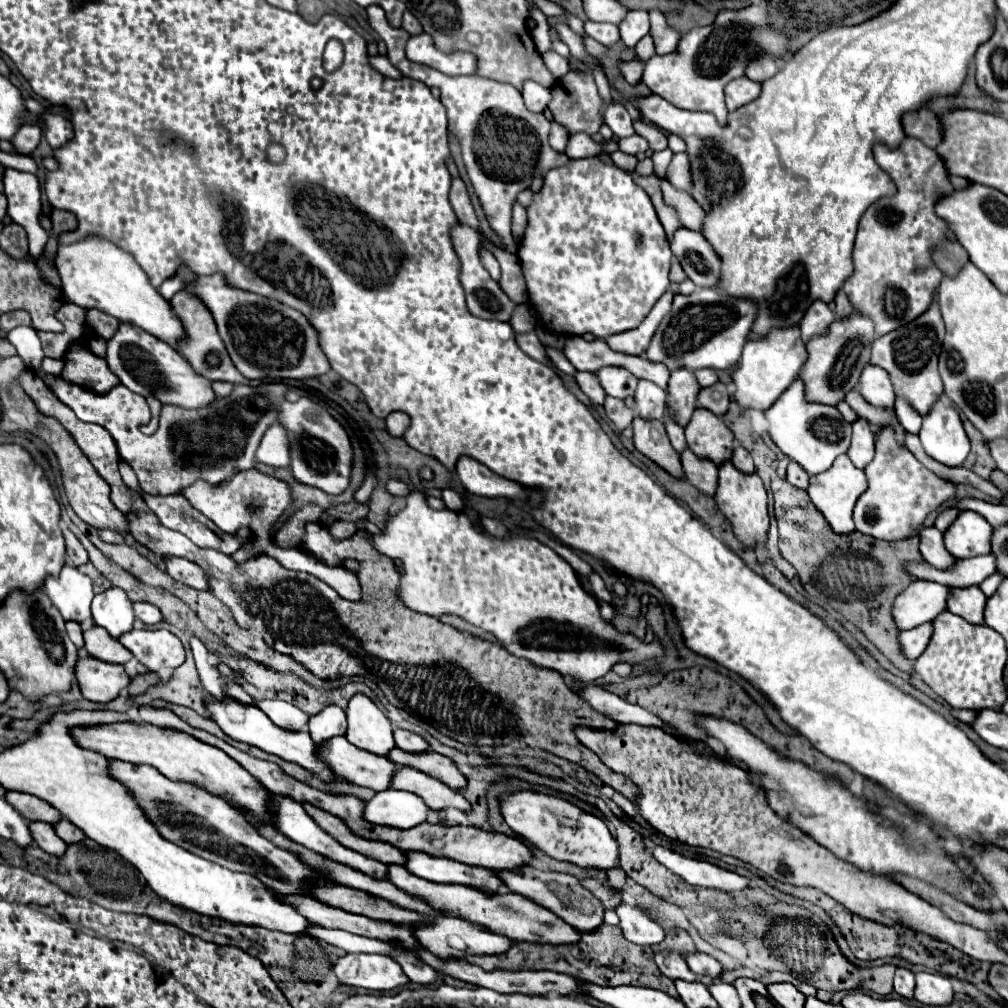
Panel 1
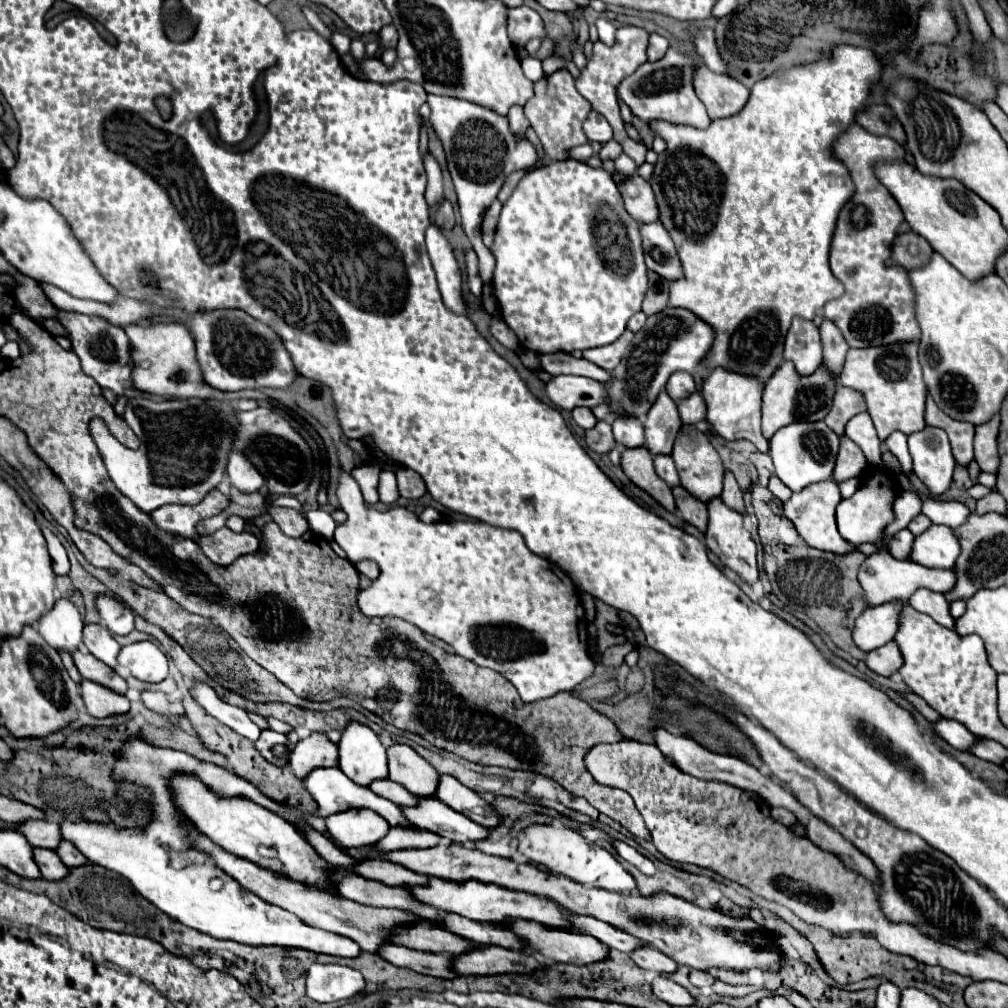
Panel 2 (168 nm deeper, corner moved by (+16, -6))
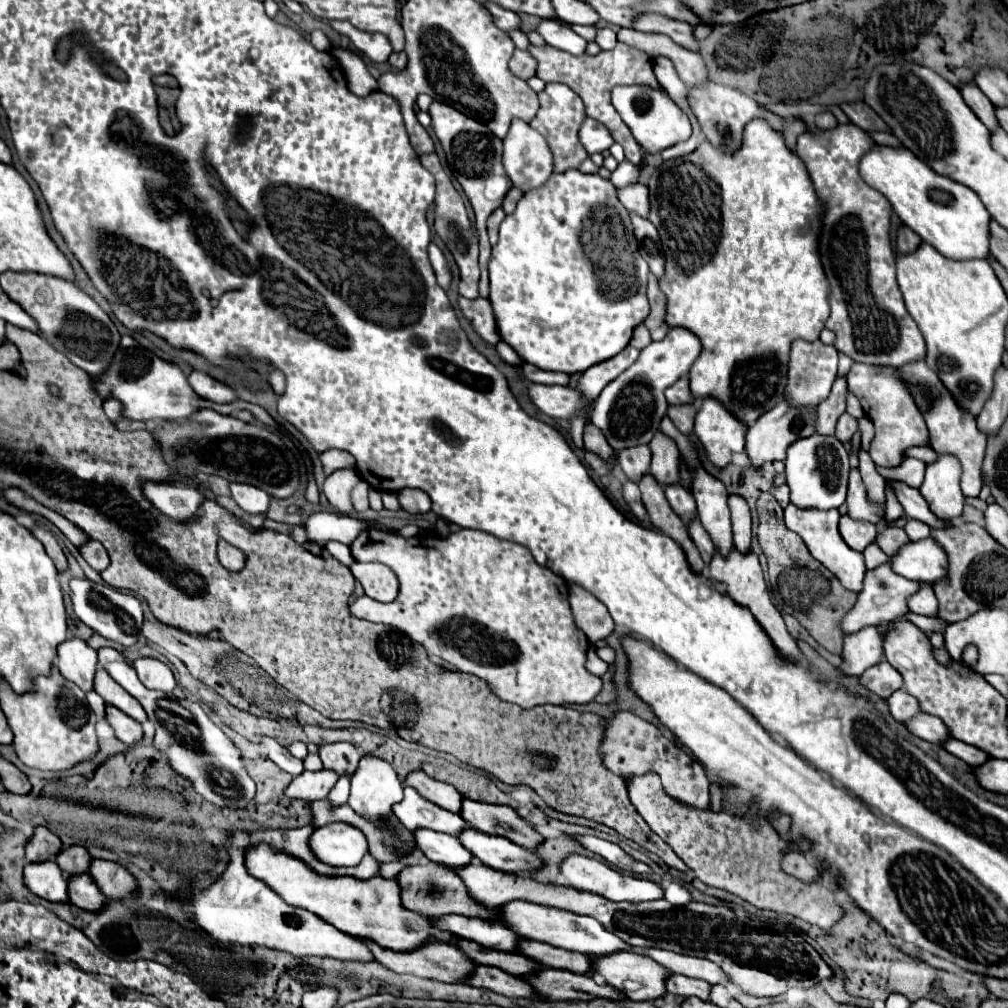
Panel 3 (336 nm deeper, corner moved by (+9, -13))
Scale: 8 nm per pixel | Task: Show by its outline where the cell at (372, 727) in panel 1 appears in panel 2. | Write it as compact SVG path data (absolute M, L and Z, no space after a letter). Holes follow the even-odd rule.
M348 722L338 742L340 748L340 770L360 786L376 778L388 776L386 748L372 728L360 722Z

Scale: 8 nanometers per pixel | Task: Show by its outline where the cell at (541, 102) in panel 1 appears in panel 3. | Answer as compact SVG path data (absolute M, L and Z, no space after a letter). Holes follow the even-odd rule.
M513 121L507 131L507 137L503 139L503 167L513 187L527 193L531 189L541 187L549 179L549 175L553 173L553 155L547 147L547 141L535 129L531 129L529 123Z

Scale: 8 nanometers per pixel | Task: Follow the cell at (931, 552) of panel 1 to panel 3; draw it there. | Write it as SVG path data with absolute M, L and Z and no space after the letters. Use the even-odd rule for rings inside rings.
M891 525L891 527L885 527L883 531L877 533L875 543L881 547L883 553L887 553L889 557L893 557L893 553L897 553L901 545L909 543L909 537L907 537L907 533L901 527Z

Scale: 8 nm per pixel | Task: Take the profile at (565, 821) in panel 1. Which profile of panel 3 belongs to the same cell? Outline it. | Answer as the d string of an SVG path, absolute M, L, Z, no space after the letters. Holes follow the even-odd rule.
M571 855L567 861L561 863L561 873L567 877L569 885L581 891L589 891L589 893L597 893L601 897L607 897L609 901L633 901L633 903L641 903L641 901L657 901L663 899L663 887L655 881L643 879L643 877L633 877L633 875L623 875L615 869L611 869L609 865L605 865L603 861L597 859L589 859L583 855Z

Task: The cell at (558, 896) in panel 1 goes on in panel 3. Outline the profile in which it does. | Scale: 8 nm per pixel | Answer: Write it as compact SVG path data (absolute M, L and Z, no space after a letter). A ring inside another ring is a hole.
M647 949L647 957L655 959L657 963L671 969L673 973L679 973L679 975L685 975L685 977L701 979L701 981L707 981L711 985L731 983L729 975L723 973L723 969L719 969L713 961L707 961L707 959L681 955L681 953L673 953L673 951L667 951L667 949Z

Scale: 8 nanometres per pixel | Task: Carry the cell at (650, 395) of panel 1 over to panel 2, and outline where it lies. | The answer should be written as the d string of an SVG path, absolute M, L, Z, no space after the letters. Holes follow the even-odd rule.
M634 416L616 418L612 428L614 428L614 438L618 444L628 448L636 448L644 444L644 426Z

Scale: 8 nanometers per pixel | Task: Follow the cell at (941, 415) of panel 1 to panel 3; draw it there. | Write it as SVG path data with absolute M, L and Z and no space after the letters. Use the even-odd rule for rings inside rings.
M939 455L939 459L927 465L921 495L925 497L931 513L947 523L953 523L963 515L965 497L959 487L959 461L951 455Z

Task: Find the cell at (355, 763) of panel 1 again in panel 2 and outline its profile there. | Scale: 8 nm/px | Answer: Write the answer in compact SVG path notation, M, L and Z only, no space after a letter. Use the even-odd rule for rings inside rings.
M380 778L380 780L374 780L368 784L368 788L386 798L386 800L392 800L394 804L404 804L404 806L414 806L416 804L416 798L414 794L408 794L408 790L404 790L404 786L392 782L390 778Z

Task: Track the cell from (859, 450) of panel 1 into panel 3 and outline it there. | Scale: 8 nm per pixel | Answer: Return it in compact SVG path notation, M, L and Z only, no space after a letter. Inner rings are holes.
M851 469L849 475L849 493L847 493L847 515L857 521L869 521L877 525L885 519L885 509L871 503L865 491L865 485L861 481L859 469Z

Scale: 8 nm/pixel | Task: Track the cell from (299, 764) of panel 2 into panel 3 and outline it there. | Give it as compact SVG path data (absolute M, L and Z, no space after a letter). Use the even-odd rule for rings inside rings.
M323 769L323 771L303 771L299 777L295 777L289 787L283 791L291 799L301 799L301 801L319 801L325 799L331 791L331 787L337 783L339 777L335 773Z

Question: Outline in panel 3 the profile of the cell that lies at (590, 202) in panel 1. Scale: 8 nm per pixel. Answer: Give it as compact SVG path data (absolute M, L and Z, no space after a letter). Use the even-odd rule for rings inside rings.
M569 169L565 173L553 173L547 185L543 185L543 189L531 189L531 193L525 193L519 199L513 215L511 217L507 215L503 219L499 229L499 241L493 247L491 261L489 261L489 301L493 307L493 315L495 315L495 323L501 339L517 351L521 361L537 365L539 369L545 369L545 371L561 371L561 373L575 375L575 373L587 371L589 367L601 361L615 357L621 349L627 347L633 335L633 329L639 323L643 323L643 319L649 315L649 301L645 297L647 275L649 275L647 261L639 255L639 243L635 241L629 213L627 209L623 209L623 205L615 197L615 185L599 175L585 175L585 173L579 173L577 169Z

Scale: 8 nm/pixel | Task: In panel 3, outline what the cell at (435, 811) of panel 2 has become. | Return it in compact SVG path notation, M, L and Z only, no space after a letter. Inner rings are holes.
M465 829L457 837L459 841L463 841L463 845L467 845L467 849L471 849L471 853L475 853L475 859L497 871L517 875L543 869L543 861L535 855L535 851L513 845L503 837L487 837L485 833L477 833L475 829Z

